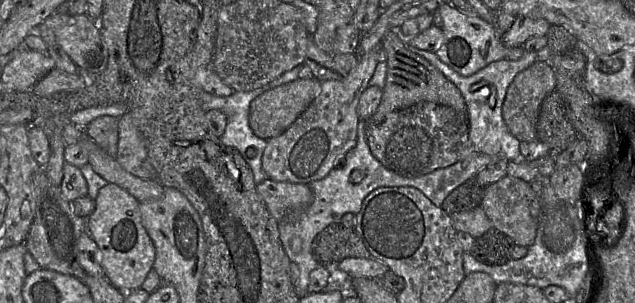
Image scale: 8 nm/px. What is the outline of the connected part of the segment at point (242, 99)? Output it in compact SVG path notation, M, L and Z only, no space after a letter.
M297 65L293 69L283 73L275 80L252 91L234 91L230 96L225 97L214 96L207 92L201 93L201 106L206 112L210 110L220 110L226 115L227 125L225 132L220 139L224 145L235 148L242 154L252 170L254 181L257 185L267 178L262 168L262 155L267 146L267 140L256 136L249 125L250 104L263 93L298 79L300 69L301 65Z

